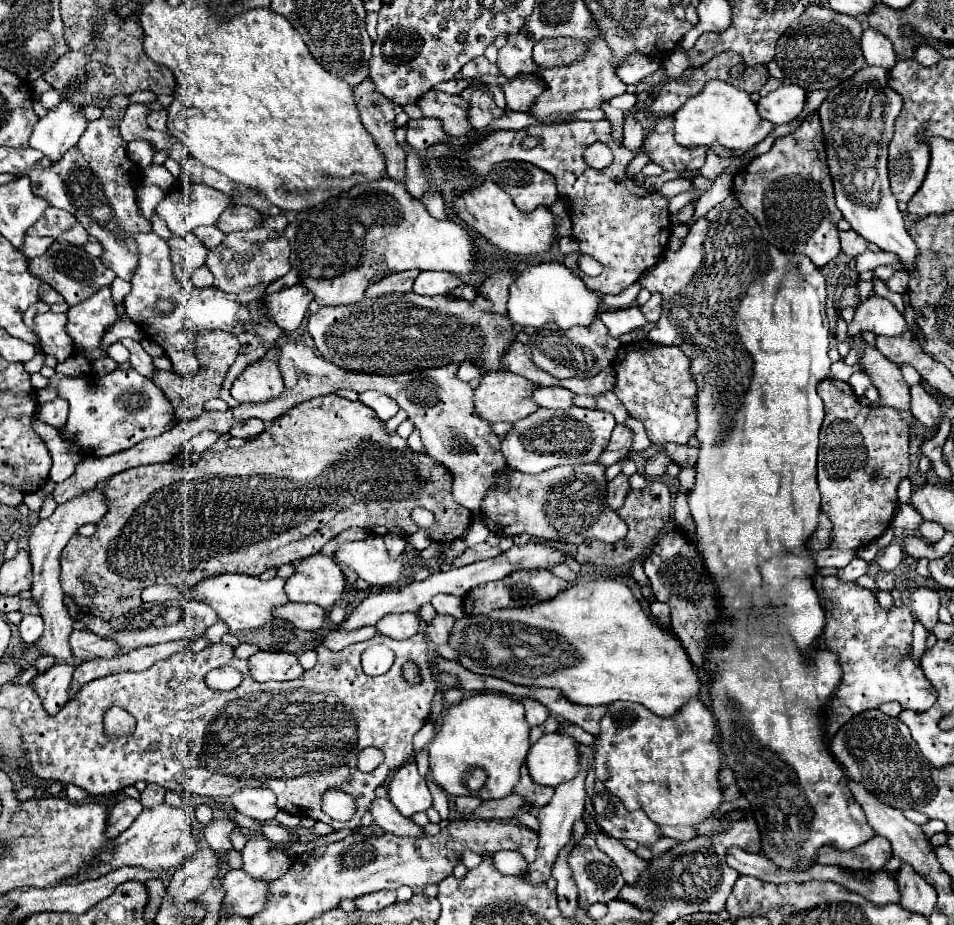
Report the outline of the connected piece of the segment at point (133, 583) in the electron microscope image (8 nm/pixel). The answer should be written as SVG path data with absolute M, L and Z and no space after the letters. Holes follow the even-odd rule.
M335 394L317 396L317 398L311 398L307 402L301 402L299 406L291 408L283 418L277 418L273 424L269 424L269 428L261 436L251 438L241 448L225 448L223 452L203 452L203 454L199 454L197 460L189 462L187 466L173 460L173 462L139 466L139 468L125 470L123 474L115 474L115 478L109 478L109 482L105 484L105 496L107 496L109 512L97 524L97 532L93 536L75 534L61 552L61 586L63 586L63 592L69 594L75 600L75 604L79 606L79 610L83 614L91 614L91 616L97 616L101 620L119 618L121 614L127 614L129 610L141 606L141 592L147 586L175 584L175 586L181 586L181 588L195 588L199 584L199 580L211 578L213 574L259 576L267 568L279 568L281 564L289 564L289 562L307 558L309 554L317 554L323 544L327 544L331 538L335 538L337 534L341 534L349 528L365 528L367 532L377 534L377 536L385 536L389 532L403 534L403 536L413 534L413 532L419 530L419 526L411 518L413 508L425 508L425 510L433 512L435 522L429 528L429 536L431 536L431 540L435 540L439 544L445 544L447 540L453 542L457 538L463 538L465 530L471 524L471 514L467 514L467 510L463 510L463 506L459 506L451 498L451 474L447 474L447 468L443 464L435 462L427 454L419 454L419 452L415 454L407 446L407 442L397 432L389 432L385 428L385 424L377 418L377 414L371 408L367 408L363 402L349 402L349 400L339 398ZM83 582L89 582L89 586L95 590L93 596L87 594L87 588L83 586Z

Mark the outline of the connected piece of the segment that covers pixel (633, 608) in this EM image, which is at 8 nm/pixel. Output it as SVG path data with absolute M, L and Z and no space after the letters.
M597 580L597 582L587 582L587 584L575 584L573 588L559 594L559 598L553 598L551 602L541 602L539 606L531 606L527 610L499 610L499 612L495 610L495 614L487 614L483 618L465 616L465 618L455 622L449 646L459 652L459 656L461 656L459 662L471 672L495 676L495 678L501 678L501 680L507 680L507 682L513 682L513 684L523 684L523 686L559 688L559 690L563 690L563 694L571 702L585 704L585 706L603 706L603 704L613 704L617 700L629 700L629 702L643 704L645 708L649 708L653 714L657 714L661 718L671 718L671 714L675 716L691 698L699 696L699 690L701 690L699 674L693 670L689 654L687 654L685 646L679 642L679 638L675 638L675 634L669 628L665 630L657 622L651 622L651 618L643 612L639 600L633 596L631 588L623 582L617 582L617 580Z

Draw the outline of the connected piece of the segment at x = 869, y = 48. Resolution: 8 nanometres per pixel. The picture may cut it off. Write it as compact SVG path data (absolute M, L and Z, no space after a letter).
M867 28L863 32L861 50L863 50L863 56L869 66L881 66L881 68L891 70L891 66L895 66L895 62L897 62L891 42L883 34L879 34L879 30Z

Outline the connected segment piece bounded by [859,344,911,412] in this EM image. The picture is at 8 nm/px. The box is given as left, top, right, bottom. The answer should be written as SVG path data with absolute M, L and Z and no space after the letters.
M865 344L865 352L861 356L863 372L867 372L879 390L879 406L891 406L901 412L911 412L909 408L909 386L901 376L899 366L895 366L891 360L883 358L883 354L877 352L877 348L869 348Z

